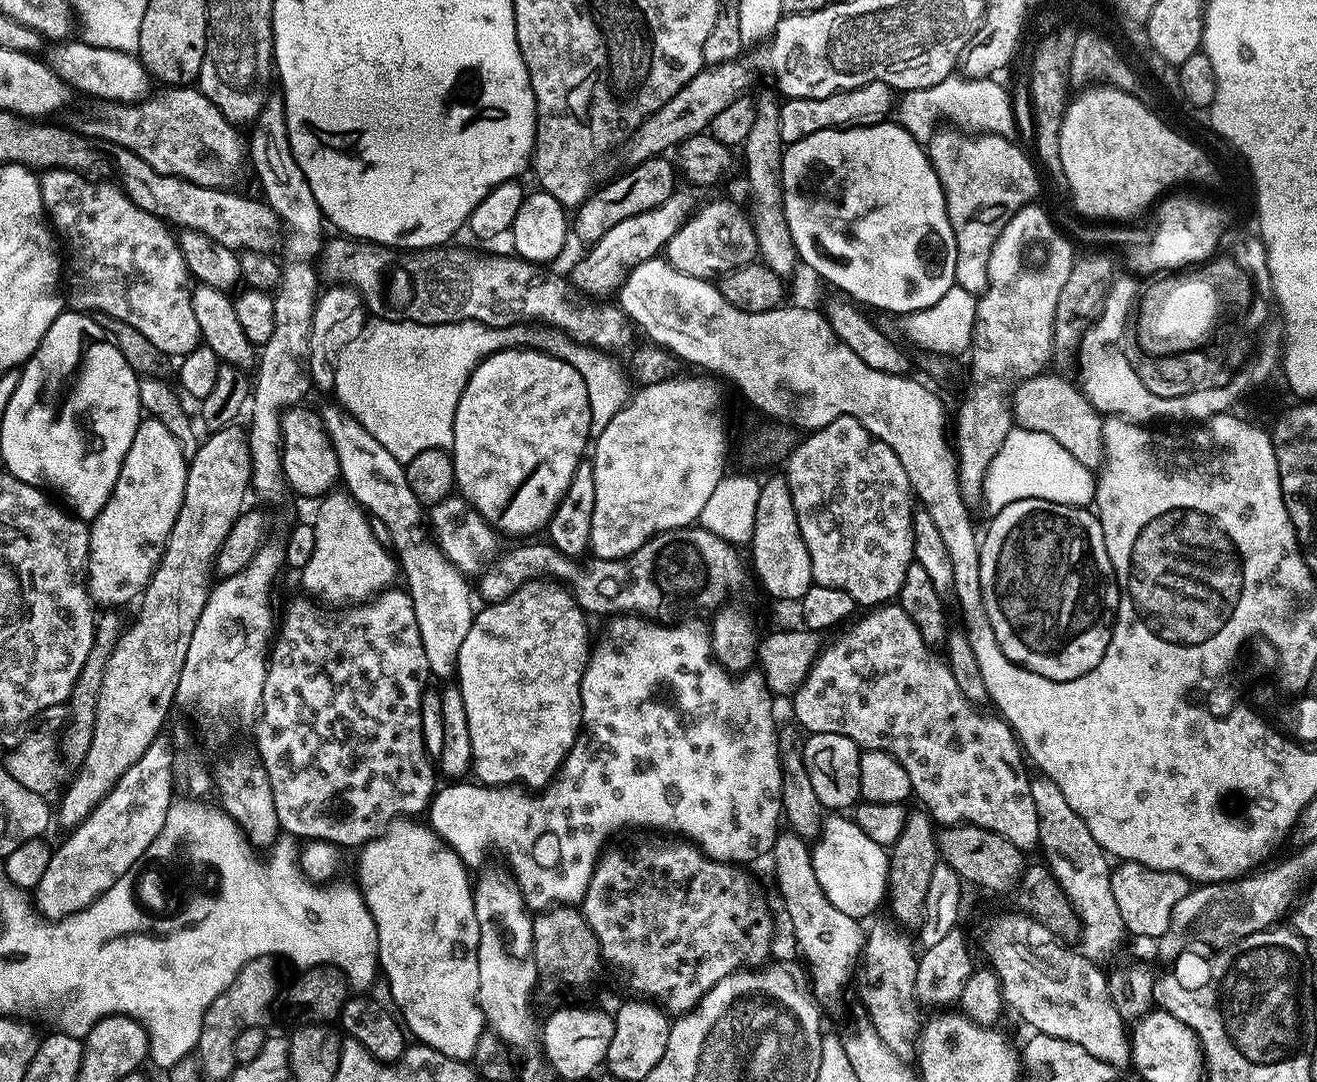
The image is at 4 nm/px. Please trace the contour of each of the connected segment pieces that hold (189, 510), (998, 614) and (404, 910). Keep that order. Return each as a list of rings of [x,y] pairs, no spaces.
[[[229,426],[215,429],[208,437],[199,441],[194,455],[188,462],[186,490],[174,530],[166,542],[158,566],[139,601],[140,613],[133,624],[129,623],[121,632],[110,662],[102,674],[102,690],[98,693],[98,714],[94,718],[94,738],[90,738],[90,750],[82,767],[75,769],[72,781],[67,781],[60,800],[60,809],[54,812],[64,830],[76,828],[95,810],[98,802],[106,798],[126,770],[146,752],[154,738],[165,731],[164,722],[168,711],[173,711],[178,690],[178,674],[182,674],[182,662],[186,662],[186,650],[190,650],[190,638],[194,638],[194,626],[202,618],[202,610],[208,601],[208,593],[214,584],[214,565],[218,550],[230,534],[234,522],[245,507],[244,495],[250,492],[252,483],[252,455],[248,449],[248,438],[243,427]]]
[[[1026,498],[1018,502],[1010,502],[1001,512],[991,517],[988,529],[983,529],[980,541],[980,565],[982,566],[982,602],[986,614],[990,617],[990,626],[994,626],[994,638],[998,638],[998,646],[1010,662],[1030,670],[1034,674],[1042,674],[1042,678],[1051,680],[1073,680],[1082,678],[1106,654],[1106,646],[1110,646],[1112,625],[1116,622],[1116,611],[1120,608],[1120,588],[1116,584],[1116,571],[1110,562],[1110,554],[1106,554],[1106,542],[1102,534],[1100,518],[1095,511],[1087,507],[1074,508],[1071,504],[1052,504],[1048,500]]]
[[[398,822],[388,831],[381,834],[377,840],[371,840],[369,844],[363,845],[359,849],[360,855],[360,884],[359,891],[362,893],[364,901],[371,910],[372,916],[375,918],[376,929],[378,930],[378,954],[380,955],[380,972],[388,979],[388,992],[392,995],[392,1000],[396,1003],[395,1011],[398,1013],[399,1019],[402,1021],[403,1027],[409,1033],[416,1035],[415,1039],[421,1044],[430,1046],[434,1050],[438,1050],[442,1054],[446,1054],[446,1058],[454,1058],[465,1062],[471,1061],[476,1055],[476,1047],[480,1041],[480,1037],[485,1035],[486,1021],[480,1005],[477,1004],[478,998],[478,942],[480,941],[480,931],[478,930],[478,918],[474,914],[474,891],[473,881],[468,881],[470,875],[469,869],[461,860],[449,844],[445,844],[440,839],[440,835],[432,831],[427,823],[416,824],[420,822]]]

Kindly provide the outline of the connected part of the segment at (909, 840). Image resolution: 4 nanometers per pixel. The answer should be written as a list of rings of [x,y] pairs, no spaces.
[[[909,811],[906,826],[902,826],[902,834],[898,834],[898,842],[890,849],[888,862],[888,889],[890,904],[898,910],[902,921],[919,925],[924,918],[926,890],[930,890],[930,874],[934,874],[937,864],[941,863],[940,847],[936,845],[937,825],[927,811]]]

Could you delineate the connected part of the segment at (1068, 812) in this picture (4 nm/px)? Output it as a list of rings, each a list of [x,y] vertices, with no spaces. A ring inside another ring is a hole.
[[[1040,774],[1037,777],[1032,780],[1030,794],[1034,794],[1034,806],[1038,810],[1039,845],[1048,854],[1047,867],[1062,886],[1062,890],[1068,895],[1076,908],[1076,913],[1080,916],[1083,954],[1092,961],[1104,962],[1104,959],[1123,942],[1124,938],[1126,939],[1122,912],[1118,910],[1118,905],[1114,900],[1111,889],[1113,865],[1108,865],[1110,857],[1104,848],[1098,846],[1098,842],[1094,842],[1094,834],[1090,834],[1090,826],[1086,826],[1086,822],[1077,814],[1074,806],[1070,806],[1070,802],[1066,802],[1066,794],[1062,794],[1062,790],[1047,776]]]

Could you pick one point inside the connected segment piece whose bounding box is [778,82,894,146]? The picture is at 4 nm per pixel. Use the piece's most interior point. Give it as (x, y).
(868, 104)

